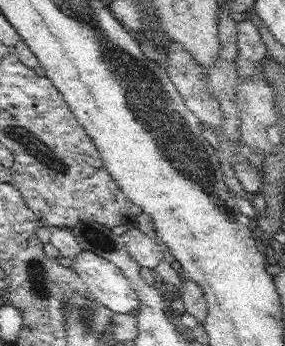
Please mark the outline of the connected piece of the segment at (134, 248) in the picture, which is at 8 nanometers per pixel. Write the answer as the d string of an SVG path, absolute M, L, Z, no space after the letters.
M137 228L127 231L122 237L129 255L140 267L153 270L163 261L159 239L148 237Z

